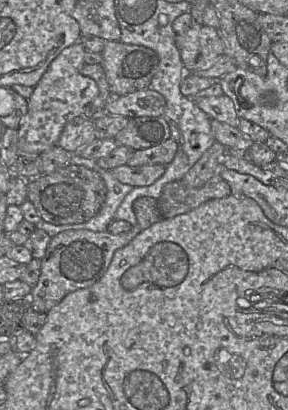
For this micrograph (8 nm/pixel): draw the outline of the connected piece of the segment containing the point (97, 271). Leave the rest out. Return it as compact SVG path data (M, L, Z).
M140 197L133 202L137 224L130 231L112 234L106 231L74 230L64 231L54 236L41 260L40 276L29 296L31 309L47 313L69 293L96 283L107 271L114 253L130 243L141 231L162 219L157 200Z

